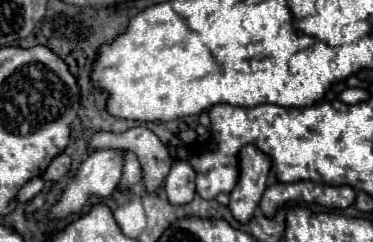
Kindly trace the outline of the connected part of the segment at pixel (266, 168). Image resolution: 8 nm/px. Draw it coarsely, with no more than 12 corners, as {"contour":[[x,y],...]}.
{"contour":[[257,146],[239,152],[239,180],[229,208],[249,222],[271,176]]}

